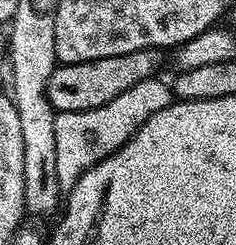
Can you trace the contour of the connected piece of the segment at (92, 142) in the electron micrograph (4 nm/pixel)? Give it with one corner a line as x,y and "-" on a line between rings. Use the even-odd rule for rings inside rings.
154,78
141,81
115,100
97,109
79,113
58,112
55,121
55,169
62,194
68,195
87,169
125,146
127,140
166,102
165,93

